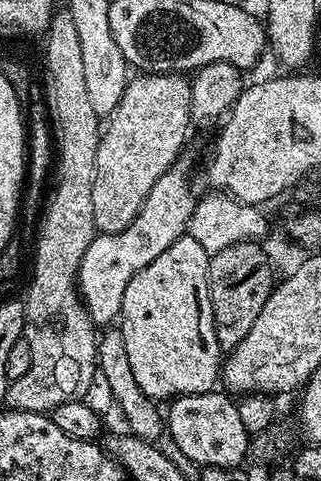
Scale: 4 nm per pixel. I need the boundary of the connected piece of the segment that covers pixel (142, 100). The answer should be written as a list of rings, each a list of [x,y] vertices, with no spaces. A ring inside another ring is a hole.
[[[137,73],[124,89],[116,110],[110,115],[112,122],[103,127],[98,144],[98,160],[94,168],[94,224],[102,234],[122,232],[138,216],[150,188],[181,157],[180,149],[188,138],[188,126],[192,122],[190,96],[192,83],[183,73],[145,74]]]

